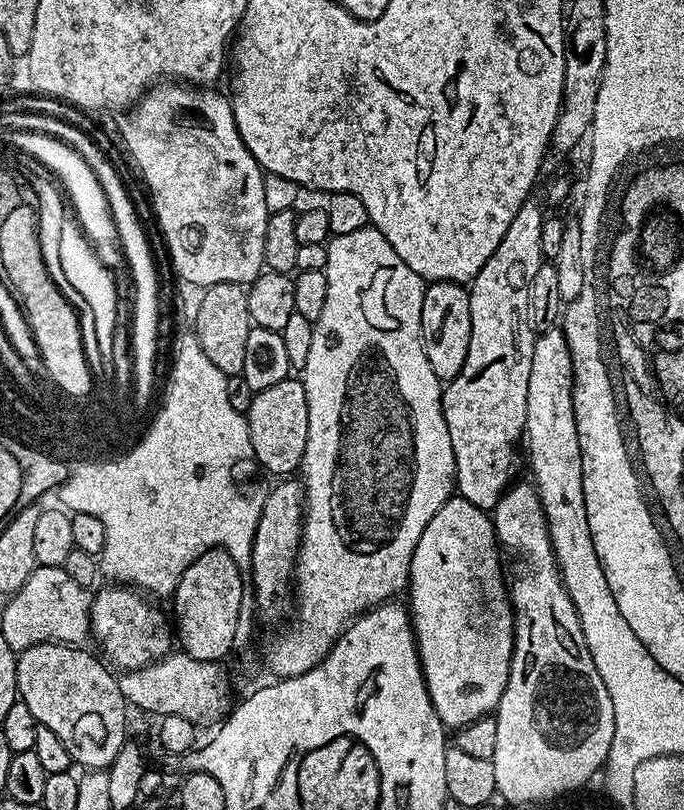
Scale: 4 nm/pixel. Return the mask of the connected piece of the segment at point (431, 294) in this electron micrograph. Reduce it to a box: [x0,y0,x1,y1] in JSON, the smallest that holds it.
[420,280,470,380]

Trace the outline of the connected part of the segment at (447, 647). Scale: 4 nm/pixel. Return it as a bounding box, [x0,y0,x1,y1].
[406,495,516,730]

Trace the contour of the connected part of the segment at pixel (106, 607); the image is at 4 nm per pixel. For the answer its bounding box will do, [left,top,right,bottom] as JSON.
[88,586,174,670]

